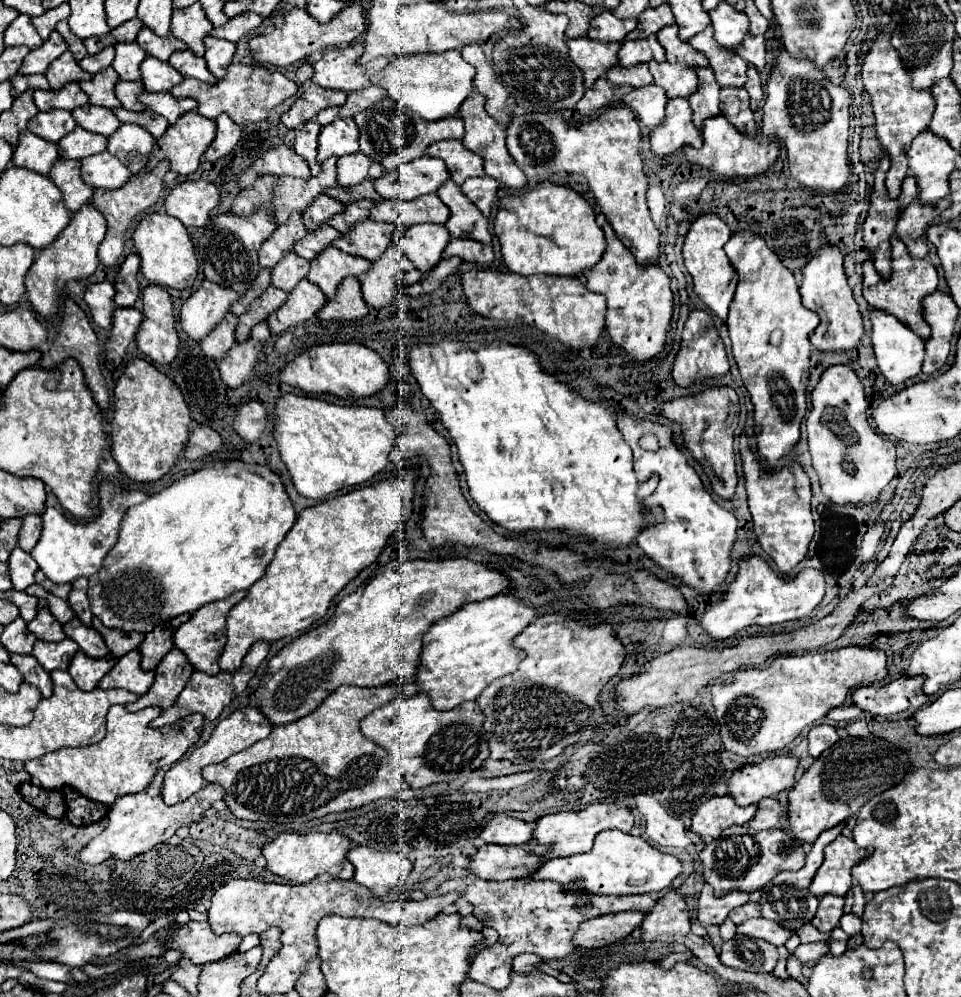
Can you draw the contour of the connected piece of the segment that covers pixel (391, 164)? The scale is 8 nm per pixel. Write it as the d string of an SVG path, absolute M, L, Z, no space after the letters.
M389 98L377 102L373 108L369 108L369 112L357 114L355 122L361 130L361 136L359 136L361 152L369 156L371 160L379 162L385 168L385 172L393 172L401 164L421 158L433 142L449 140L449 138L459 140L463 138L463 132L465 132L463 120L459 116L453 116L453 120L437 120L437 124L429 124L427 120L413 116L413 112L401 108L401 104L393 104L393 100Z

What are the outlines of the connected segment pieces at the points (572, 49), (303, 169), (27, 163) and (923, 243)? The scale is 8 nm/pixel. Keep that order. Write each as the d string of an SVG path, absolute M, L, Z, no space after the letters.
M567 40L571 60L581 68L585 78L585 88L591 88L597 78L603 78L611 68L619 66L619 50L621 42L617 44L601 44L597 40Z
M281 146L281 148L265 152L265 156L257 158L255 164L247 172L243 172L243 176L239 178L239 188L247 190L259 176L267 176L267 174L293 176L293 178L301 178L301 180L311 178L311 172L309 172L309 166L305 164L305 160L301 160L301 156L297 156L293 152L293 148Z
M29 130L21 132L19 146L15 148L15 154L13 154L15 166L23 166L39 174L49 174L57 158L59 158L57 144L47 142Z
M913 200L899 216L895 234L901 238L901 242L907 246L913 258L925 258L925 254L929 252L925 232L929 224L939 216L939 212L941 212L939 204L923 206L923 204L917 204L917 200Z

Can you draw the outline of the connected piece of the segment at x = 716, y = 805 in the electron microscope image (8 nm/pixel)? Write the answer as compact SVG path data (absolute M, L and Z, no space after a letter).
M713 796L695 810L691 830L699 836L715 838L733 824L747 824L755 816L755 812L755 806L741 808L731 796Z

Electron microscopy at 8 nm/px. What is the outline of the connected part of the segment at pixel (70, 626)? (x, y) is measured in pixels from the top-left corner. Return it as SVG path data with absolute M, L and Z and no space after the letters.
M73 618L71 622L67 622L63 626L63 632L67 634L67 638L75 640L79 644L79 648L91 656L91 658L105 658L109 654L109 650L105 648L105 642L101 640L99 632L93 628L83 626L77 618Z

